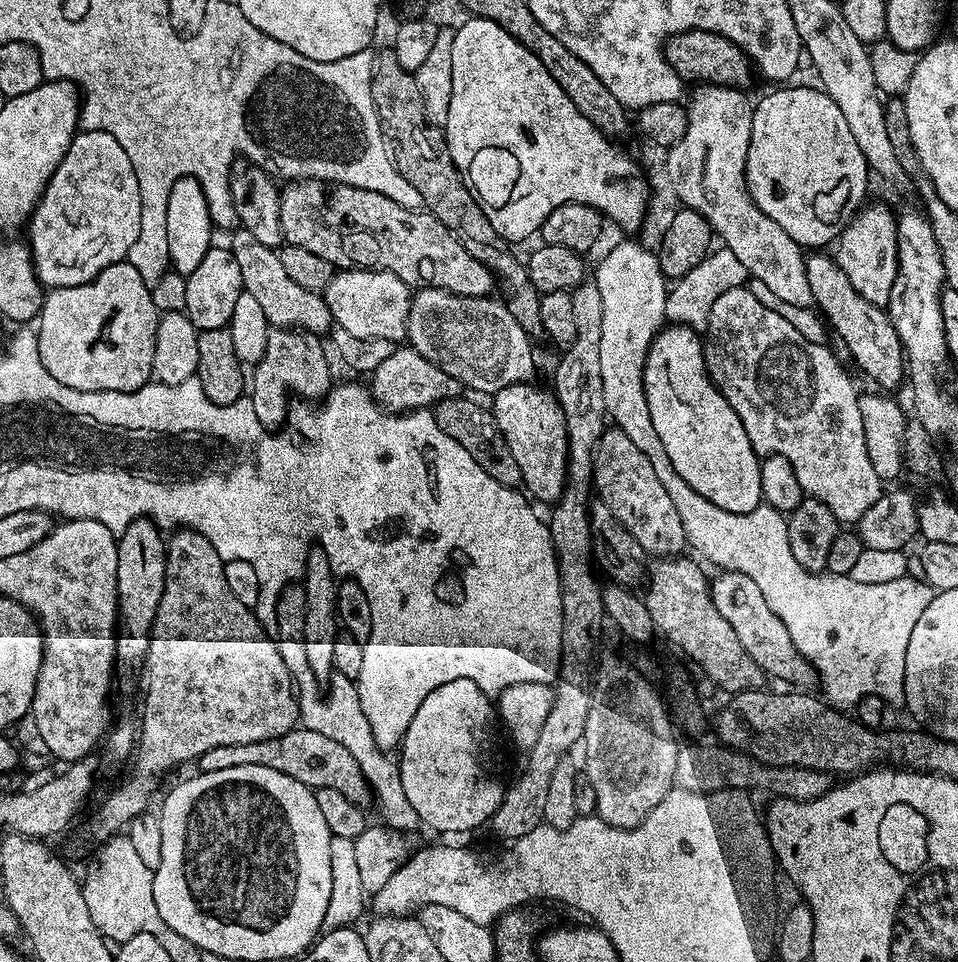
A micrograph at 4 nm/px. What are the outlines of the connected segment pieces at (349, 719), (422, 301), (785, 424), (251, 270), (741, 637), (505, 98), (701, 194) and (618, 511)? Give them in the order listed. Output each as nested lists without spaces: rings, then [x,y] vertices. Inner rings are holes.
[[[291,584],[284,588],[276,603],[276,641],[291,672],[293,687],[297,694],[297,704],[300,710],[301,725],[334,742],[339,742],[358,761],[366,782],[372,787],[375,803],[380,803],[379,819],[389,828],[396,828],[399,832],[414,832],[421,827],[418,814],[414,814],[414,806],[406,798],[406,789],[402,787],[399,765],[387,757],[387,751],[377,746],[374,734],[371,733],[370,722],[362,712],[361,698],[358,697],[356,683],[338,673],[330,680],[328,696],[320,698],[320,681],[317,679],[306,657],[304,644],[306,624],[306,598],[303,585]]]
[[[445,288],[419,289],[412,298],[406,340],[413,350],[424,355],[446,374],[450,374],[451,378],[457,379],[465,389],[473,388],[476,392],[495,394],[508,386],[531,381],[536,372],[536,356],[532,353],[533,341],[528,332],[518,326],[507,304],[489,296],[459,296],[447,292]]]
[[[748,286],[726,290],[726,294],[722,294],[722,298],[718,298],[714,302],[714,310],[710,310],[708,327],[703,341],[708,377],[716,383],[716,387],[726,398],[726,402],[730,402],[730,406],[734,406],[734,414],[738,414],[738,418],[746,430],[746,438],[750,438],[750,446],[756,451],[756,455],[761,458],[784,455],[793,466],[805,497],[830,506],[830,514],[834,514],[834,518],[838,518],[842,522],[848,522],[848,520],[859,522],[862,514],[866,514],[866,510],[870,510],[870,506],[874,506],[874,502],[878,502],[878,498],[882,494],[882,481],[878,478],[878,474],[874,474],[874,466],[870,466],[870,454],[866,454],[866,434],[862,426],[860,396],[858,391],[856,392],[855,386],[852,385],[847,370],[840,365],[839,358],[831,352],[829,345],[827,343],[818,345],[804,338],[782,314],[778,314],[774,310],[770,310],[770,306],[758,302],[758,298],[754,298],[752,289]]]
[[[246,228],[235,229],[232,234],[232,241],[229,241],[228,247],[237,259],[238,270],[242,272],[244,289],[261,303],[269,325],[294,328],[319,336],[325,335],[334,321],[323,295],[306,290],[305,287],[291,281],[290,274],[283,269],[279,253],[273,248],[260,244]]]
[[[721,571],[719,575],[717,580],[715,577],[711,581],[714,604],[726,622],[734,626],[734,634],[738,634],[738,642],[742,642],[746,654],[750,654],[750,658],[754,658],[756,665],[769,677],[777,676],[793,689],[812,690],[815,684],[817,687],[818,673],[815,666],[800,653],[798,646],[794,646],[790,630],[782,618],[778,618],[778,614],[766,606],[766,598],[762,590],[758,590],[754,578],[746,578],[746,574],[741,572]]]
[[[468,18],[464,25],[456,28],[451,65],[453,66],[453,89],[449,114],[443,128],[444,137],[450,150],[450,158],[456,169],[460,171],[460,177],[464,179],[466,186],[474,194],[478,206],[482,206],[482,214],[486,214],[486,218],[490,218],[490,226],[494,226],[494,230],[498,230],[498,234],[503,240],[515,242],[515,240],[524,240],[527,236],[535,237],[540,231],[542,222],[546,222],[546,218],[550,218],[550,214],[563,204],[590,206],[594,210],[598,210],[600,215],[611,223],[613,220],[618,227],[625,228],[628,234],[634,234],[630,232],[639,230],[640,223],[644,220],[644,211],[648,208],[648,180],[644,177],[643,170],[616,145],[619,143],[613,142],[593,126],[590,118],[583,116],[578,110],[578,106],[574,106],[574,102],[570,102],[566,90],[562,90],[562,86],[558,86],[558,82],[554,82],[554,78],[550,78],[550,70],[546,70],[546,66],[542,66],[542,62],[533,52],[526,50],[526,46],[522,46],[513,36],[506,34],[506,30],[502,30],[502,26],[489,20]]]
[[[705,83],[692,97],[686,101],[688,125],[685,136],[672,147],[666,154],[672,160],[672,188],[676,191],[679,202],[685,208],[693,208],[695,212],[708,219],[713,233],[722,239],[723,247],[734,253],[738,262],[748,268],[749,277],[758,282],[766,282],[782,302],[793,304],[802,309],[807,309],[813,303],[810,281],[807,277],[807,262],[805,249],[801,248],[790,234],[774,218],[762,214],[762,210],[754,202],[754,198],[748,192],[746,180],[746,158],[748,147],[752,141],[754,131],[754,104],[748,101],[748,92],[735,86],[723,84]]]
[[[617,426],[609,427],[600,439],[592,476],[599,499],[604,500],[618,522],[634,534],[649,557],[676,558],[683,553],[680,551],[688,548],[682,518],[678,516],[678,509],[670,494],[666,494],[666,486],[662,486],[658,474],[654,474],[646,455]]]

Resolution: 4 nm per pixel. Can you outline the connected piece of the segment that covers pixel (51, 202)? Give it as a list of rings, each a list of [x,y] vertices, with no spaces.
[[[102,130],[77,131],[26,225],[26,240],[32,250],[36,277],[48,290],[82,286],[102,274],[102,270],[111,264],[121,263],[130,246],[134,246],[139,229],[138,178],[134,174],[134,166],[130,166],[130,158],[126,158],[126,150],[118,146],[118,138],[114,138],[114,134],[106,134]]]

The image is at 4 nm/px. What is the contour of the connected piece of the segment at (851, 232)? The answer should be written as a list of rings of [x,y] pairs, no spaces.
[[[872,204],[861,207],[852,217],[851,224],[845,226],[835,245],[834,259],[838,267],[845,271],[854,290],[876,305],[887,305],[900,266],[900,250],[896,237],[897,213],[891,212],[884,204]]]

